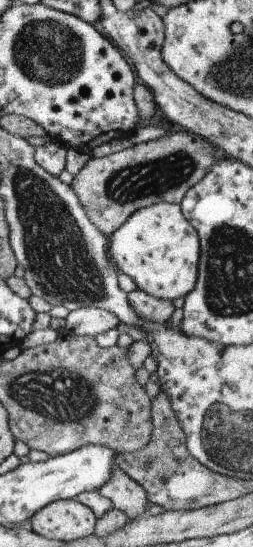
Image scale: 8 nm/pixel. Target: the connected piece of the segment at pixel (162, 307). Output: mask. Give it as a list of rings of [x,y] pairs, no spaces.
[[[140,289],[127,293],[128,301],[132,303],[132,309],[140,319],[150,321],[150,323],[166,323],[172,317],[175,307],[168,299],[156,299]]]

